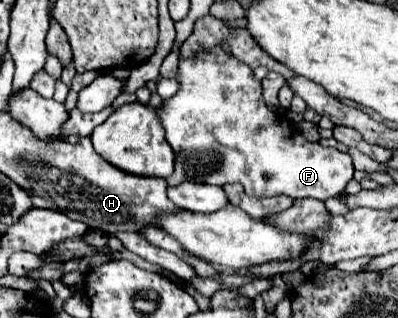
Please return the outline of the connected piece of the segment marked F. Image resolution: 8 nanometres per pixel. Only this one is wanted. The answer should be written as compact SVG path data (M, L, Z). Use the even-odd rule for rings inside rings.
M220 47L210 51L196 53L194 57L180 59L177 79L180 83L178 93L162 103L158 113L160 123L166 131L166 141L170 143L176 155L174 173L166 179L170 185L178 185L184 181L208 183L208 185L228 185L240 183L250 197L276 197L288 195L292 199L314 197L326 201L344 193L346 183L354 177L352 157L348 153L340 153L334 147L322 147L320 143L312 143L304 139L302 133L294 131L294 127L284 119L270 111L262 99L262 85L254 79L254 71L238 61L236 57L228 55ZM188 153L210 155L216 159L188 159Z

